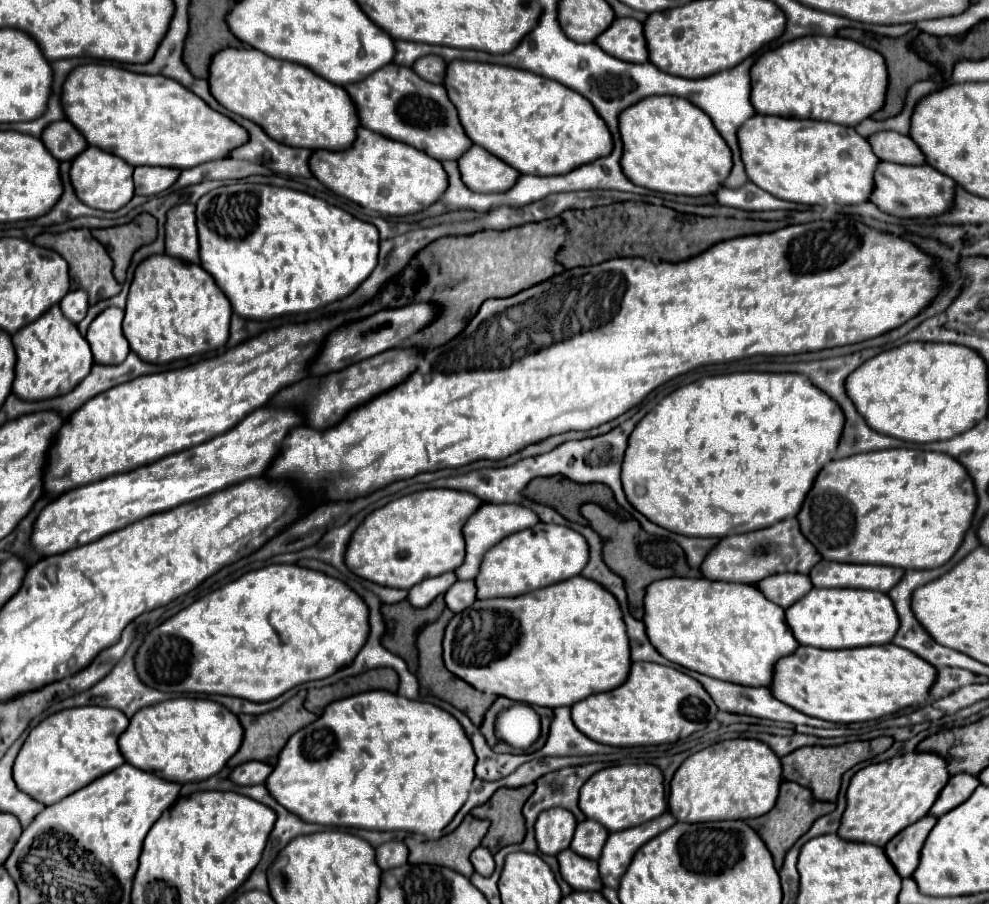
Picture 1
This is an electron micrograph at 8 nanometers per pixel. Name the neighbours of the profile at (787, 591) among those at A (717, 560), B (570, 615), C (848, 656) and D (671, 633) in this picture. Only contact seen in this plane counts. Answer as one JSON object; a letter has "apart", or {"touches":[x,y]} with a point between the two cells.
{"A":{"touches":[781,573]},"B":"apart","C":"apart","D":{"touches":[769,599]}}

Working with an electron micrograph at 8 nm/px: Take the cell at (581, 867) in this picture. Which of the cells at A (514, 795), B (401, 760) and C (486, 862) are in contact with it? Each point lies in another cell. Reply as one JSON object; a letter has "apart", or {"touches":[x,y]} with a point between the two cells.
{"A":"apart","B":"apart","C":"apart"}

